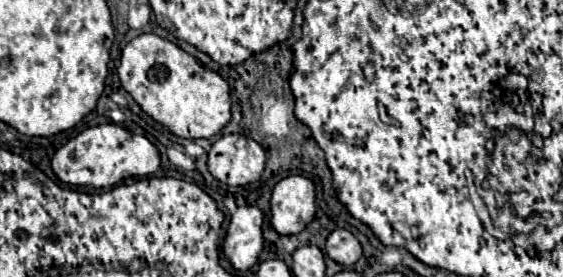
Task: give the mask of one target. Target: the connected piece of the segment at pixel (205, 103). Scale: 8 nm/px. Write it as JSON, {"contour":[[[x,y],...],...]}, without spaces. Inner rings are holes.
{"contour":[[[141,34],[123,48],[117,74],[141,110],[175,136],[193,140],[211,138],[231,118],[229,84],[219,74],[201,66],[197,58],[155,34]]]}

